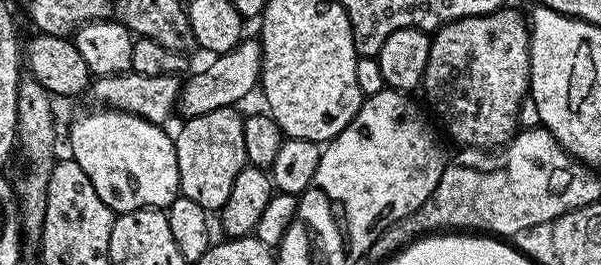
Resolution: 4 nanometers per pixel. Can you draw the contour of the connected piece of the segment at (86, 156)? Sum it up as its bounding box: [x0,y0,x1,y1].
[68,108,180,214]

